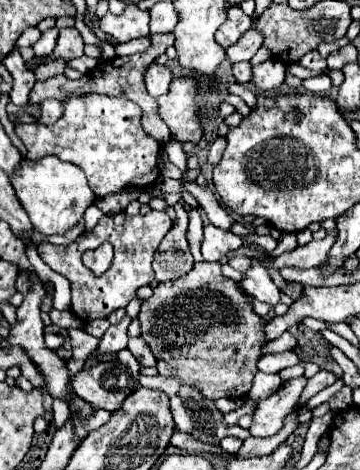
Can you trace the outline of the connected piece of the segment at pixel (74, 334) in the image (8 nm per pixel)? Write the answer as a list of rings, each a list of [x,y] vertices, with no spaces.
[[[69,329],[67,335],[71,337],[71,343],[73,343],[73,359],[67,363],[69,375],[73,377],[75,373],[79,373],[79,369],[83,369],[89,355],[99,347],[99,341],[97,341],[97,337],[89,335],[83,329]]]

